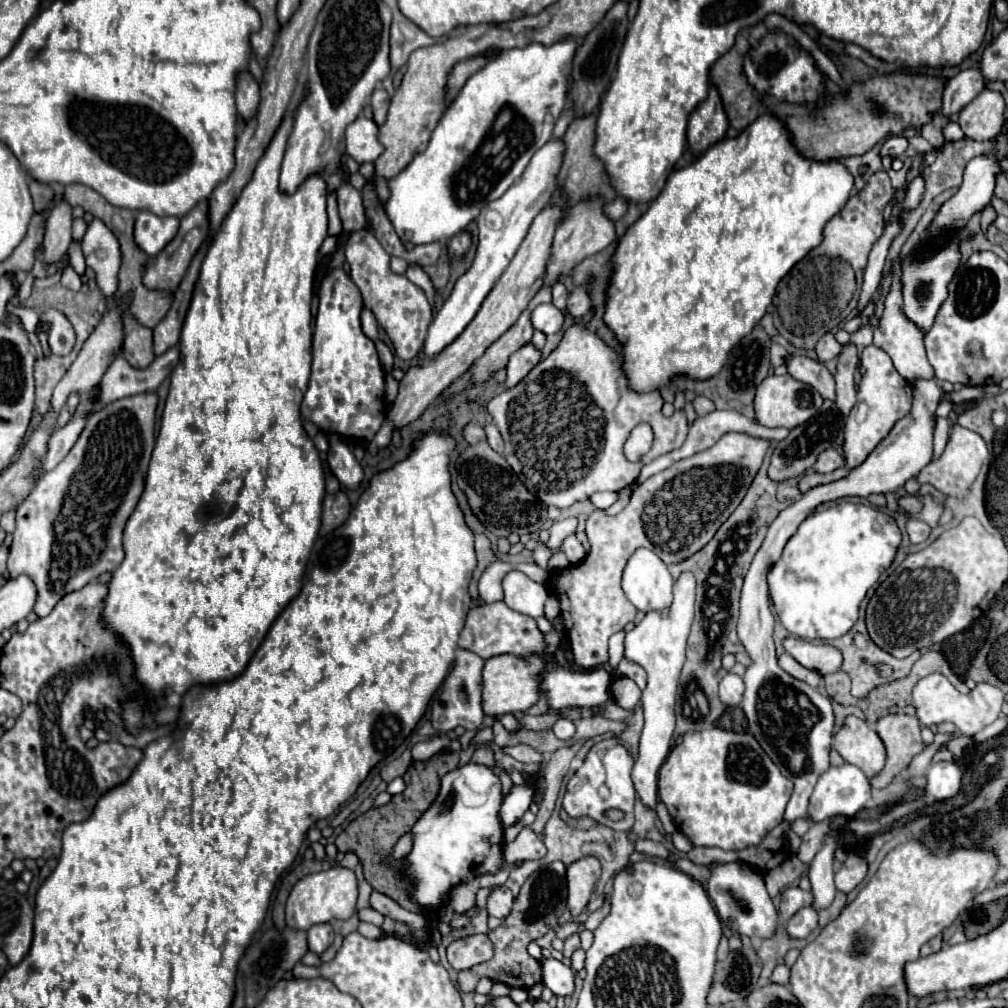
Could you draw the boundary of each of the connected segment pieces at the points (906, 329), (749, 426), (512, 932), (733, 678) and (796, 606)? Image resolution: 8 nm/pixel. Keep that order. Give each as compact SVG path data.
M895 259L893 261L893 283L891 289L885 297L885 309L883 315L879 319L879 325L875 327L875 337L873 343L877 347L881 347L891 359L895 369L899 371L899 375L903 375L909 383L913 383L915 379L931 379L933 377L933 369L931 363L927 361L925 355L925 347L923 347L923 331L919 325L911 323L905 315L903 315L903 297L901 297L901 269L903 269L903 259Z
M711 411L711 413L701 415L701 417L697 417L697 419L693 421L693 425L691 425L691 429L689 429L689 435L687 435L685 443L683 443L679 449L669 451L669 453L665 453L665 455L657 457L653 463L645 465L643 471L641 471L641 475L639 475L639 479L637 479L637 483L643 483L643 481L649 479L651 475L655 475L655 473L663 471L663 469L671 467L673 463L677 463L677 461L681 461L681 459L685 459L685 457L691 457L691 455L695 455L695 453L699 453L699 451L709 449L709 447L715 445L725 433L731 433L731 431L739 431L739 433L747 433L747 435L763 437L763 439L771 439L771 441L773 441L773 439L775 439L775 441L781 441L781 439L785 439L785 437L789 435L789 429L783 429L783 427L779 427L779 429L769 429L769 427L763 427L763 425L759 425L759 423L751 423L751 419L747 419L745 415L739 415L739 411Z
M559 861L549 863L535 871L525 885L521 887L515 905L511 913L505 917L505 923L497 929L489 931L489 939L495 943L495 957L491 961L479 963L471 969L459 971L459 987L463 993L471 993L477 987L477 981L481 977L489 977L491 983L505 983L509 987L519 987L519 989L531 989L543 979L541 963L535 961L533 957L527 955L527 945L529 941L535 941L543 937L549 929L557 927L559 917L567 909L567 881L565 881L565 871L567 867Z
M727 673L719 683L719 697L727 707L737 707L741 703L743 691L745 691L745 683L735 673Z
M847 497L847 499L842 498L819 505L815 511L799 525L799 529L795 531L795 535L787 541L781 559L779 559L779 561L771 567L771 571L769 571L769 593L771 593L771 601L775 603L773 607L775 607L775 611L777 611L779 619L781 619L781 623L783 623L783 627L785 627L789 633L793 633L793 635L797 635L797 637L801 637L801 639L837 639L837 637L841 637L843 633L847 633L847 631L853 627L853 623L857 621L859 603L863 601L863 597L865 597L865 593L869 591L869 587L879 579L879 575L891 565L891 561L893 561L895 553L897 553L899 543L901 543L901 531L899 531L895 519L893 519L891 515L887 515L887 513L883 513L879 508L871 505L866 498Z

